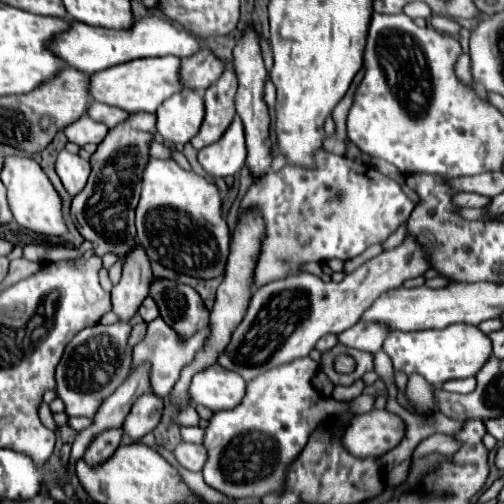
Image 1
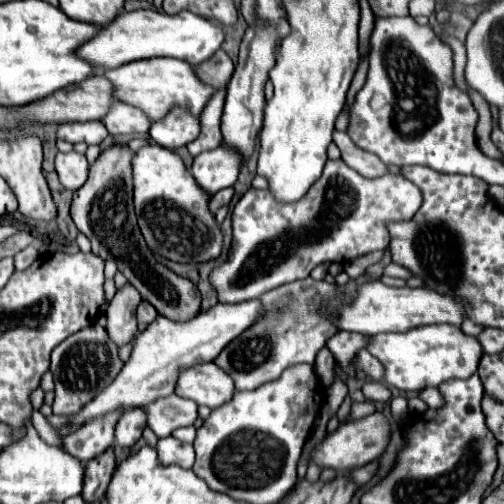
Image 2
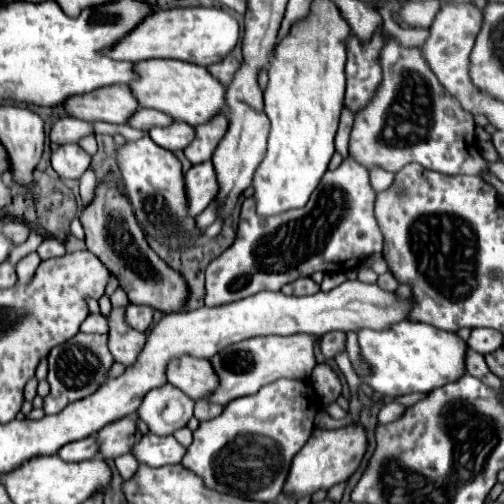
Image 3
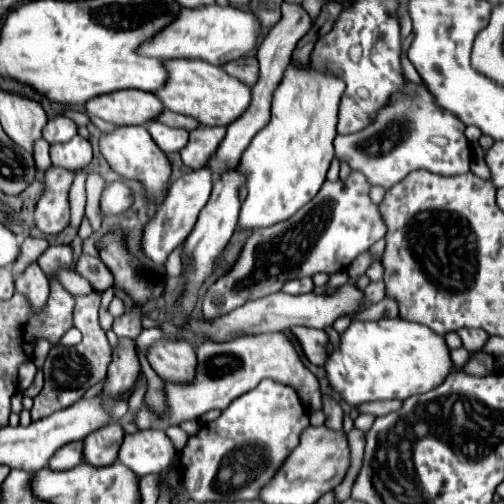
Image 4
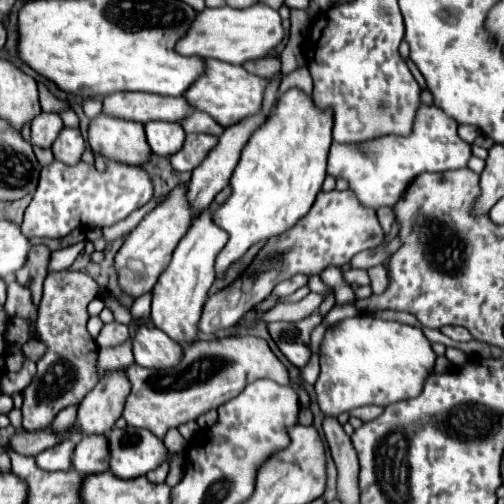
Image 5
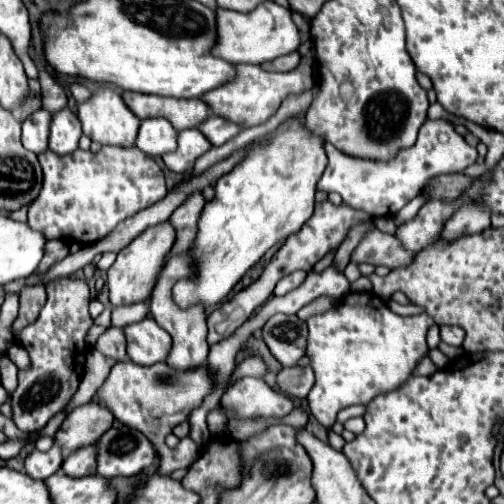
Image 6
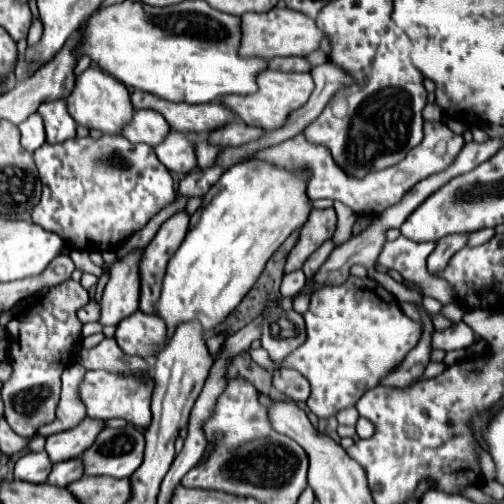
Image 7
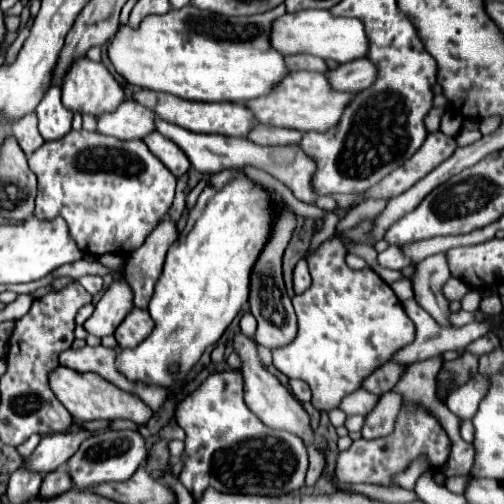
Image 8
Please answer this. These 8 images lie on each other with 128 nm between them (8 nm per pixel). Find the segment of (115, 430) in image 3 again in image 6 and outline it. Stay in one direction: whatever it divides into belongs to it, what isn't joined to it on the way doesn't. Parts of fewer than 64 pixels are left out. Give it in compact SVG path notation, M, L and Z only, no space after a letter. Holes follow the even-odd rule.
M96 444L92 448L80 448L80 452L72 452L72 456L64 458L62 472L72 478L90 476L96 472Z

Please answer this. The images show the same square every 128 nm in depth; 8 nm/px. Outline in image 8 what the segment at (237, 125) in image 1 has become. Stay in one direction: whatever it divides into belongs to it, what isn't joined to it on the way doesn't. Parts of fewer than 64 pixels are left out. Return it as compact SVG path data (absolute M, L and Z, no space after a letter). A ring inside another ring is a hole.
M124 276L114 280L110 288L104 292L104 296L98 300L94 314L86 320L84 328L88 334L94 336L110 336L114 334L116 326L128 316L128 312L134 308L132 304L132 288L128 288Z

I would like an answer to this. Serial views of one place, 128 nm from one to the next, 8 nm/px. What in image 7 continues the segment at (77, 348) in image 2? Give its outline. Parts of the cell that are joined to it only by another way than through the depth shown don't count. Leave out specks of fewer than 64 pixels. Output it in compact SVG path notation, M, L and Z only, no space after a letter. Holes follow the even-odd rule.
M66 280L60 286L52 286L38 302L34 302L24 312L16 314L8 324L8 362L14 368L14 374L8 382L4 382L2 388L2 400L4 400L4 418L10 424L10 428L20 436L32 436L40 426L54 420L54 412L60 400L60 376L66 370L64 364L72 364L76 360L76 354L72 352L74 344L82 340L82 322L78 320L76 312L86 306L90 300L88 292L82 288L80 282Z

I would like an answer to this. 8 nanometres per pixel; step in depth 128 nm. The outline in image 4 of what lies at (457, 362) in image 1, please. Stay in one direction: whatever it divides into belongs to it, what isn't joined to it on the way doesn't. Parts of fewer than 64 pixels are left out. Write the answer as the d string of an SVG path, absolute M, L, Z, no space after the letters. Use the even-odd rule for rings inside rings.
M382 318L378 322L362 322L354 320L350 328L342 334L340 348L334 350L326 362L326 372L330 386L340 392L340 396L348 404L362 404L374 400L406 400L414 394L424 394L434 386L440 386L450 370L454 368L450 358L450 348L446 346L444 336L432 332L428 326L420 326L416 322L406 322L402 318Z

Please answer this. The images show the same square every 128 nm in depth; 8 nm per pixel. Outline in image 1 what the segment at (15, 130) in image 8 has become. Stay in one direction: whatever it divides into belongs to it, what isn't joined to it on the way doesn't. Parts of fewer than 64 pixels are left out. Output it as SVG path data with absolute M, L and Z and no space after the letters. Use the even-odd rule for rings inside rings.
M82 116L80 120L76 120L74 124L66 126L64 128L64 134L68 136L70 142L78 144L78 146L84 146L88 142L94 142L94 144L100 144L104 140L104 136L108 134L108 126L100 124L100 122L94 122L92 118L88 116Z

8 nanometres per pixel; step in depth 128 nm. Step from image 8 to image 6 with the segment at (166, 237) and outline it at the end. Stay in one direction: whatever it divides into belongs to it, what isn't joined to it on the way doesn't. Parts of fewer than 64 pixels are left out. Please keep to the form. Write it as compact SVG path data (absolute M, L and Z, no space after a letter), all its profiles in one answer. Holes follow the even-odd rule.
M196 192L196 196L188 196L188 200L184 200L176 212L172 212L170 220L176 228L176 244L172 248L172 254L182 252L196 238L196 220L200 220L200 208L204 208L204 204L204 194Z

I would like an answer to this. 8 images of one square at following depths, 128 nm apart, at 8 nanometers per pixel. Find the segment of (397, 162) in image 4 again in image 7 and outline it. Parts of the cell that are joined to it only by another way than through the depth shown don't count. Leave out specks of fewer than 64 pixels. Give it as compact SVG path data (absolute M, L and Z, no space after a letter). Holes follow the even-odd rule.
M424 122L422 142L416 148L412 148L412 152L408 152L408 156L400 164L380 170L380 172L370 172L362 180L348 176L342 168L336 168L336 162L332 160L332 154L328 152L328 148L324 148L322 144L308 144L308 140L302 134L286 140L284 144L266 148L266 150L258 152L254 158L268 160L272 164L284 166L286 170L302 170L302 168L312 170L312 178L310 178L308 190L306 190L310 200L318 200L318 198L340 200L346 206L350 206L356 214L378 216L380 212L384 212L384 208L398 204L404 198L404 192L408 192L420 180L448 168L448 164L452 164L452 160L456 160L456 156L460 154L462 146L464 146L464 138L454 134L444 122Z

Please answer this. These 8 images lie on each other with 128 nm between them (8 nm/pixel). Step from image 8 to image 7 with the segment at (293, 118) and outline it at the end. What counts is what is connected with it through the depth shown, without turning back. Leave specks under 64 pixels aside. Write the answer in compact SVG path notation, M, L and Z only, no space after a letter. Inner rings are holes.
M266 70L260 76L256 76L256 84L258 90L252 96L224 96L220 98L220 104L228 104L228 108L232 108L232 112L236 112L236 116L240 120L244 120L248 126L258 126L264 130L274 130L280 128L286 120L286 116L294 110L298 110L300 106L304 106L314 90L314 82L310 72L276 72L276 70Z

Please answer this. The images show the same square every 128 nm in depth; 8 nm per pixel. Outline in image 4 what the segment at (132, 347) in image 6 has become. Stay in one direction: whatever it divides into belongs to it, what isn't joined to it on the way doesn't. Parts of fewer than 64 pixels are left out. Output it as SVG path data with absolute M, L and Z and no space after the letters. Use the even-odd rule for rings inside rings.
M160 340L148 350L148 362L156 374L172 384L192 382L196 376L196 350L188 342Z

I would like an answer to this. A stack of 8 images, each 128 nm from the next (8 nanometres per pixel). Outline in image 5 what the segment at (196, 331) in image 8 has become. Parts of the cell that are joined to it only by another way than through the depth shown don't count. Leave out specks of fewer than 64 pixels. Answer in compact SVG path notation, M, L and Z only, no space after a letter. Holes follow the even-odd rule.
M300 88L286 90L278 98L274 114L252 134L252 138L244 146L240 162L230 178L232 196L214 210L216 224L230 234L228 244L224 246L224 250L216 260L218 278L222 278L224 272L230 268L230 264L236 262L252 244L278 236L280 232L292 228L292 224L296 224L300 216L308 214L326 178L326 158L330 144L332 144L332 112L316 108L316 104L312 104L312 96L304 94Z

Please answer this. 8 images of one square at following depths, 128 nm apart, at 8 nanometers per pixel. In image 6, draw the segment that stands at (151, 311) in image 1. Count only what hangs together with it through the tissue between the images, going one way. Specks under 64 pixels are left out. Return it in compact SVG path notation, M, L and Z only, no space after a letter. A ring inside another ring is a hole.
M116 326L108 328L98 338L98 352L102 352L108 358L114 358L114 360L128 360L124 330L122 328L116 328Z

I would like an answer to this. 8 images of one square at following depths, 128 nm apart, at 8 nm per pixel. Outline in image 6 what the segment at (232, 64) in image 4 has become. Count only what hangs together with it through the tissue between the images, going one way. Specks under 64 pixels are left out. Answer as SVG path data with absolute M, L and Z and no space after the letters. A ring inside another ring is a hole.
M290 52L286 56L280 56L276 60L270 60L270 62L264 62L262 68L268 70L268 72L288 72L288 70L294 70L300 62L300 54L298 52Z

